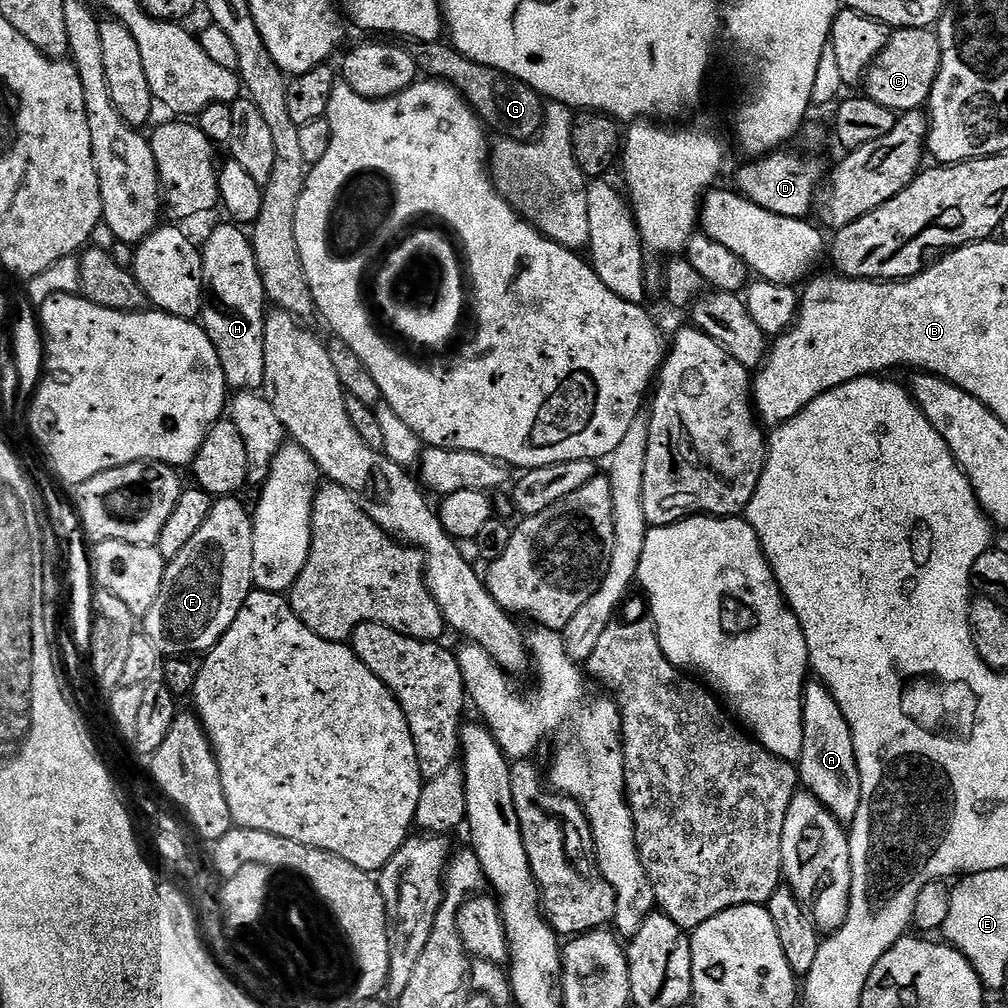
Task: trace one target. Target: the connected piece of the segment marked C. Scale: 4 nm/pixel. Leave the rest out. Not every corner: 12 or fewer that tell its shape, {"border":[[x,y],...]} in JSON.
{"border":[[897,28],[863,91],[892,112],[927,105],[941,62],[932,28]]}

